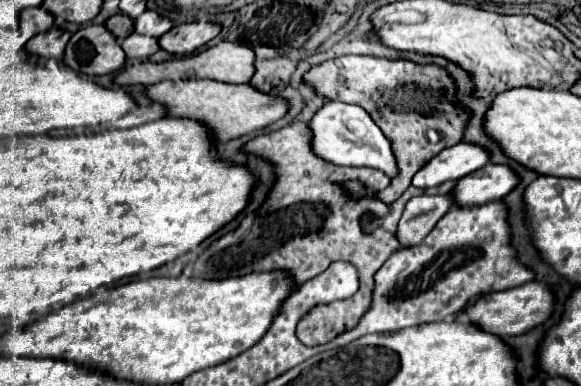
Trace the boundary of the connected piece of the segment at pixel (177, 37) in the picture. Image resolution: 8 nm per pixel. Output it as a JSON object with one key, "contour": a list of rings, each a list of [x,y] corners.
{"contour":[[[192,21],[192,23],[182,23],[164,33],[158,43],[162,49],[180,55],[180,53],[192,53],[206,45],[210,39],[214,39],[222,31],[220,23],[212,21]]]}

